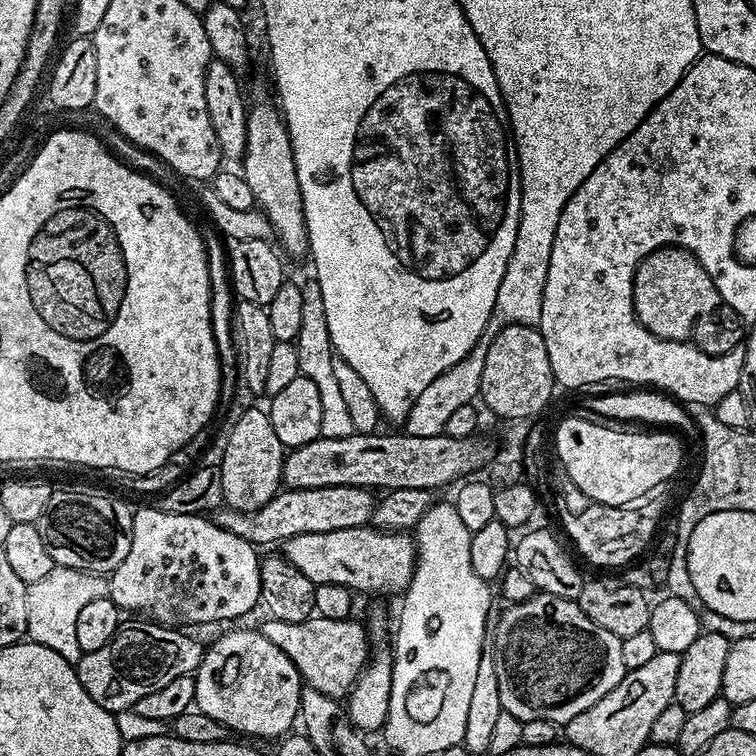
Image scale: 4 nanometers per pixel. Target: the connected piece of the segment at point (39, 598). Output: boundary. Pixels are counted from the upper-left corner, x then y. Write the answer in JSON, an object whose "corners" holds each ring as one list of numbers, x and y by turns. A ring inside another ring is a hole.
{"corners":[[53,566,50,574,38,582,28,585,28,635,27,639,34,644,41,644,54,654,62,654,62,658,73,662,80,659,82,653,78,646,76,622,78,614,94,598,108,596,107,575,98,572,83,572,77,568]]}

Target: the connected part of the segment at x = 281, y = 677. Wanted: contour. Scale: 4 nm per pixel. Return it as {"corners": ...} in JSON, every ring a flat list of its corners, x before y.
{"corners":[[240,628,236,636,220,636,211,645,207,645,202,662,196,667,196,702,195,707,202,714,210,714,214,722,222,722,233,733,241,732,241,737,278,736,293,731,292,723,297,723,300,715,300,694,302,681,294,662,286,658,284,652,278,652,270,638,255,631,253,636,246,629]]}

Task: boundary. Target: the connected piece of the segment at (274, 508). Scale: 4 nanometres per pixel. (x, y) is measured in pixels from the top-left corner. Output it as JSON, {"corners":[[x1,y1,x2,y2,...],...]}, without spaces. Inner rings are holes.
{"corners":[[322,486,321,488,284,488,276,493,266,506,260,506,253,512,239,512,227,506,221,506,211,513,211,520,222,530,246,538,246,542,257,546,263,544,283,545,285,540,298,534,322,534,330,530,363,528,371,521,377,497,369,489,358,486]]}

